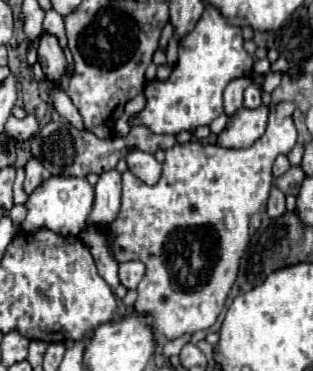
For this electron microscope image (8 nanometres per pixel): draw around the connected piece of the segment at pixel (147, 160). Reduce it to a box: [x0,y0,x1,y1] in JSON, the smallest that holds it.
[126,151,160,185]

